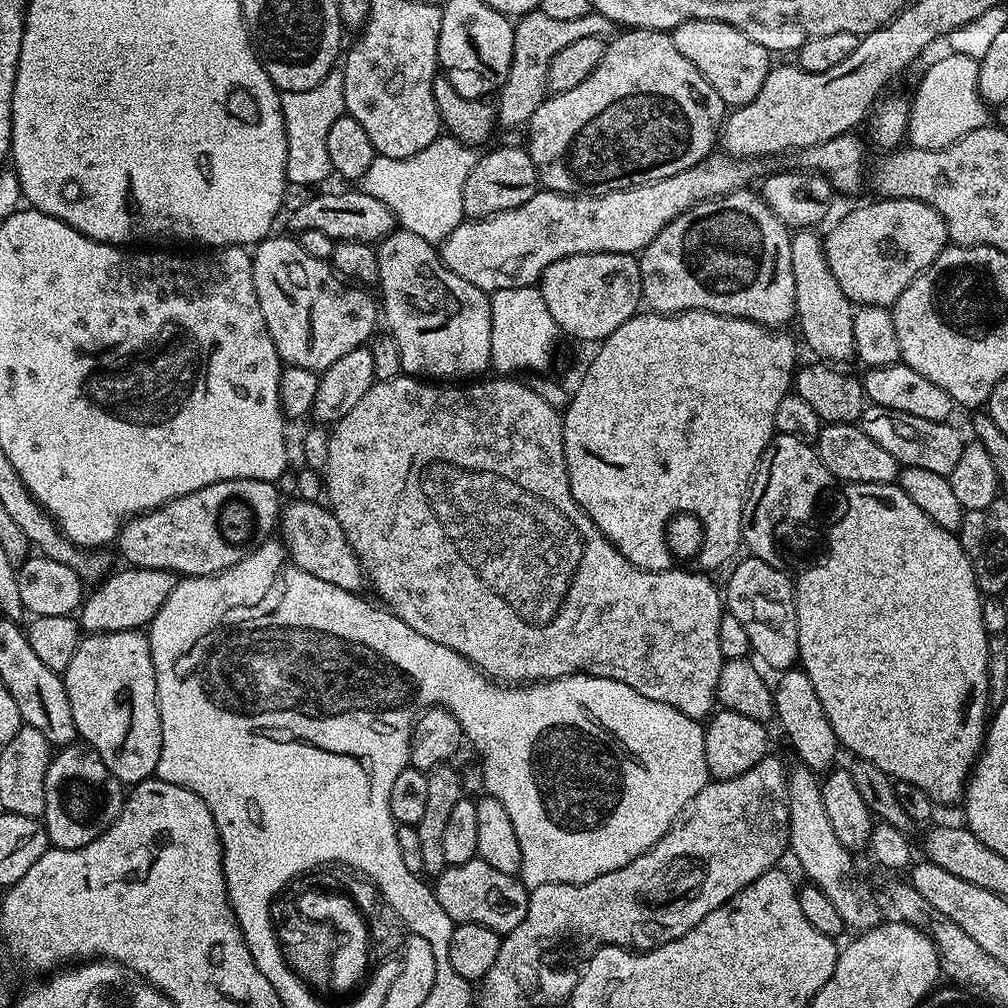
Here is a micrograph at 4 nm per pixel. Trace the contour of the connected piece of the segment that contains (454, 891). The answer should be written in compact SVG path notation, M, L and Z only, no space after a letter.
M474 859L461 864L449 864L441 876L435 877L434 891L438 898L438 906L446 910L446 914L456 924L481 924L490 930L507 934L526 918L529 889L519 879L510 874L502 874L502 870L494 870L482 859Z

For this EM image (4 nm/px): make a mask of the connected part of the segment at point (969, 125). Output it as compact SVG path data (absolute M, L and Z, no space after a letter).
M951 50L945 51L945 56L940 56L928 69L924 72L924 77L916 84L916 93L910 96L910 107L908 109L908 134L906 137L907 143L914 148L921 148L922 150L938 150L950 146L954 142L958 142L966 134L970 134L974 130L985 127L990 120L990 108L985 104L982 94L978 90L978 70L980 69L980 62L974 58L966 58L966 54L958 54Z

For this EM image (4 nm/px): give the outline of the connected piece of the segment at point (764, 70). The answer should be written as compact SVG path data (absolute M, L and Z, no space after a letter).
M682 22L682 26L673 28L671 33L674 47L682 53L682 58L714 86L718 98L726 106L748 104L762 90L762 82L766 82L774 61L770 53L758 42L746 38L742 30L734 30L734 26L726 26L726 22Z

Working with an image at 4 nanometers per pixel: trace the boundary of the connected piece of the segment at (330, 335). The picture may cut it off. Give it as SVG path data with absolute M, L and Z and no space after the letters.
M272 234L261 240L252 252L252 281L258 294L258 306L262 306L262 318L266 318L270 338L274 338L274 346L285 365L305 368L317 374L324 373L338 358L345 357L355 348L365 347L371 341L378 328L377 297L373 293L372 297L368 293L371 291L363 287L345 286L338 279L331 263L306 254L299 239L291 235L276 235Z

